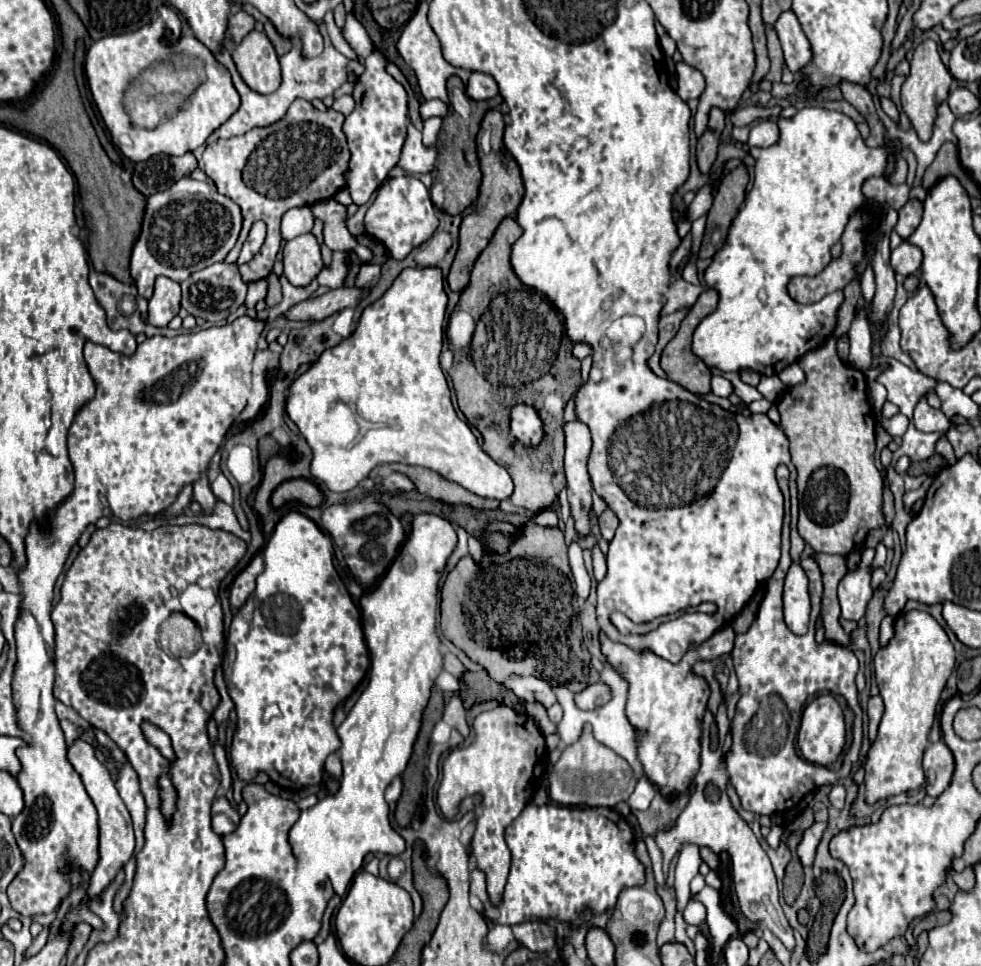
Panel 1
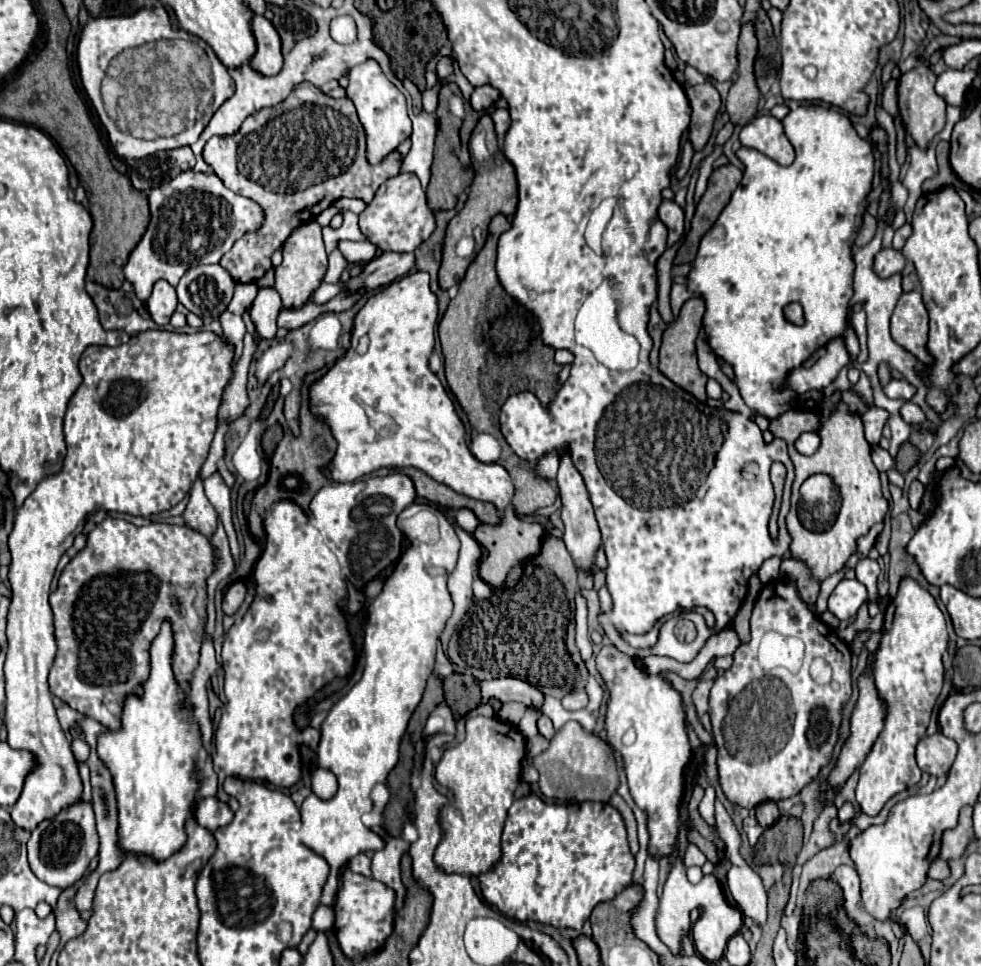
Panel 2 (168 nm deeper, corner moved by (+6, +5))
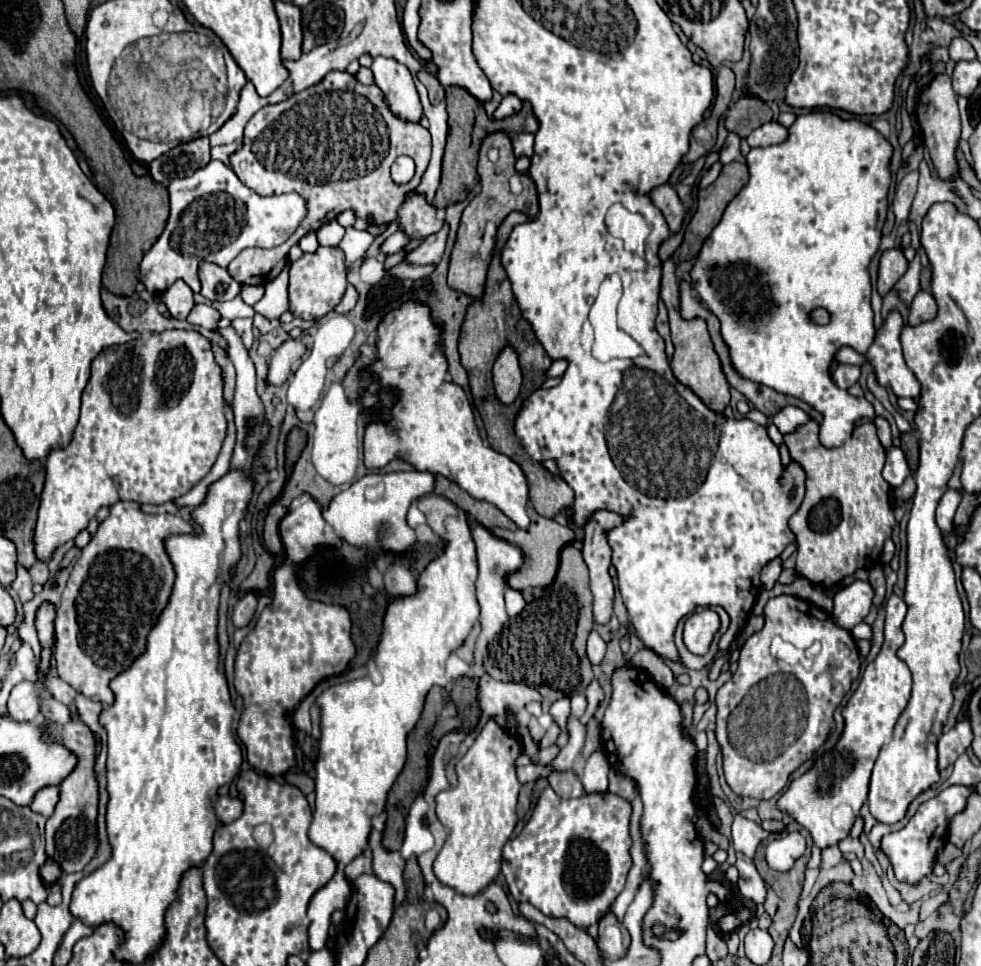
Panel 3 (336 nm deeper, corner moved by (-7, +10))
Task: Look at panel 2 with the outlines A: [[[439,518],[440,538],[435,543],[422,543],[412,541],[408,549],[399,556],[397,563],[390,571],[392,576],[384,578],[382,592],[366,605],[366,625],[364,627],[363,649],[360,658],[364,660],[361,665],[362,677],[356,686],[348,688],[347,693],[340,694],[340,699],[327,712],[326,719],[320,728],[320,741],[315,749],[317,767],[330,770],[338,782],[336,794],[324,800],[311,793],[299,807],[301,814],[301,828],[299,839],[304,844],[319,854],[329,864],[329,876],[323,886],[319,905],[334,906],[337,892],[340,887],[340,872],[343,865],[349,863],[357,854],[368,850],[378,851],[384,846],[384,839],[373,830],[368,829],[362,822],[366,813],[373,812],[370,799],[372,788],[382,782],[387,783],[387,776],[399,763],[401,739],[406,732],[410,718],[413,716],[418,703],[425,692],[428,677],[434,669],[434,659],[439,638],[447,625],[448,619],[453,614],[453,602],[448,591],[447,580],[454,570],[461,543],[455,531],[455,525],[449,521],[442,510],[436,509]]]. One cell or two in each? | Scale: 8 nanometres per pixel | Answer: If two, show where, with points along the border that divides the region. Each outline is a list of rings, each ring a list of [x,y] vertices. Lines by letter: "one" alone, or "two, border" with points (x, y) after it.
A: one

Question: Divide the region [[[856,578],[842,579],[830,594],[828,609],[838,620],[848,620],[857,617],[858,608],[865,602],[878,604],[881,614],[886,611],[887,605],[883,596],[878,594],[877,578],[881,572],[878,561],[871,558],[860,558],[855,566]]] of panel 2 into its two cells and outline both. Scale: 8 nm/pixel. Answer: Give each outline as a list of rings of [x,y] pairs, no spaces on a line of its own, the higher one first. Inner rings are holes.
[[[860,558],[858,564],[855,566],[856,578],[858,582],[861,582],[863,586],[866,586],[868,591],[869,603],[878,604],[881,610],[881,614],[886,611],[887,605],[883,602],[883,596],[878,594],[877,578],[881,572],[881,568],[878,565],[878,561],[871,560],[871,558]]]
[[[842,579],[837,585],[828,598],[827,610],[840,621],[857,617],[858,608],[869,601],[866,586],[855,579]]]

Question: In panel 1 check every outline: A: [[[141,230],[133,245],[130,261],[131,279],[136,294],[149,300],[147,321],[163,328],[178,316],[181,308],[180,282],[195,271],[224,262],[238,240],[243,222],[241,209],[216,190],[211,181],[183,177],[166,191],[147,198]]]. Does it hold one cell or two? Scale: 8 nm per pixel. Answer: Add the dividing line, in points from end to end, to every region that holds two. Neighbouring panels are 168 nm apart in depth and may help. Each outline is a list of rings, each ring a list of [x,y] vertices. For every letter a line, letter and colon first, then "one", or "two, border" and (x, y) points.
A: two, border (179, 284), (168, 276), (159, 275), (154, 280), (150, 299)

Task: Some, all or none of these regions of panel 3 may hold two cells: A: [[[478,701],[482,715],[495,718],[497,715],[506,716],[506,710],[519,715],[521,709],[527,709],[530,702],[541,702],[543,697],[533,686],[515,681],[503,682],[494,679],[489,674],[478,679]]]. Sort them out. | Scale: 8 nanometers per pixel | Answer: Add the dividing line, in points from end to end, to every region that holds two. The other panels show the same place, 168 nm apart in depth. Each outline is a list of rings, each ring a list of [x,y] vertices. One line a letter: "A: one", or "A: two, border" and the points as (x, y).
A: one

